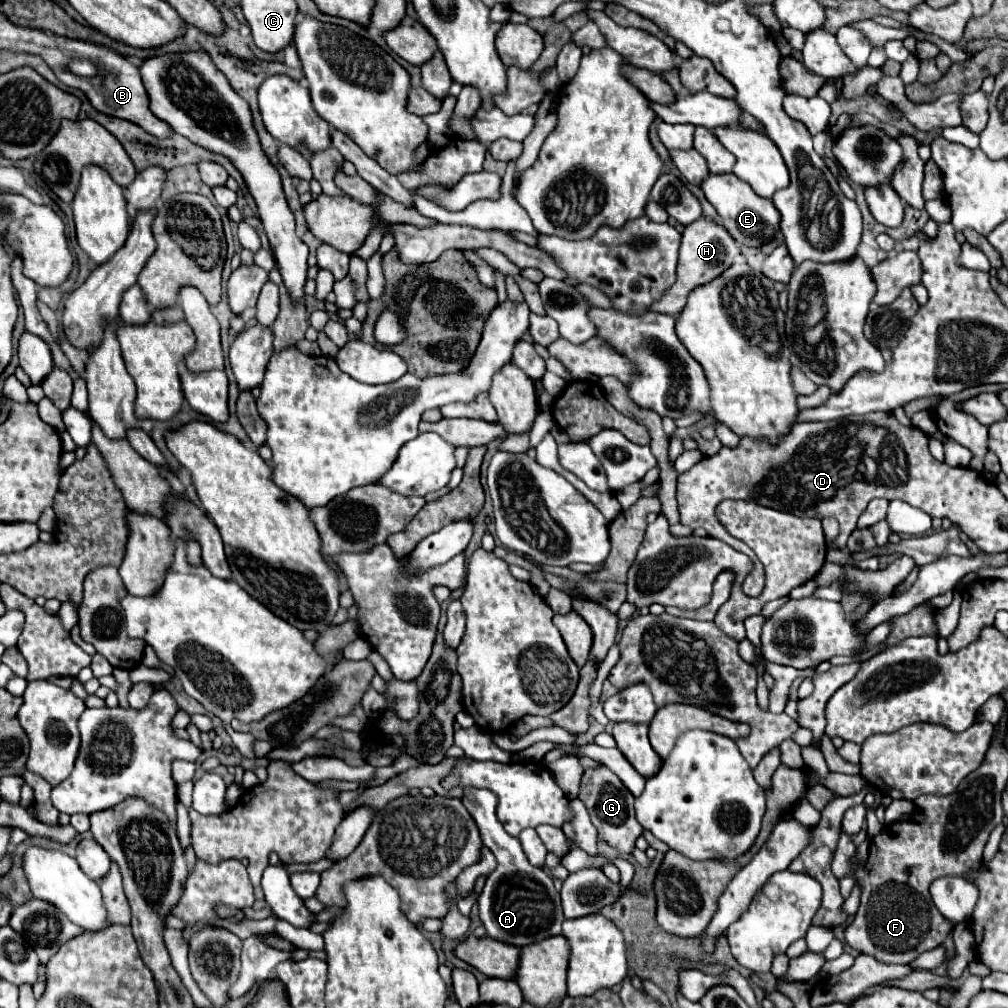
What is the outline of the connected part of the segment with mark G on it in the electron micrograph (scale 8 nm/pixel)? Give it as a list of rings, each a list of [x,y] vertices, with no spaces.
[[[601,765],[597,769],[585,769],[585,775],[581,779],[579,799],[587,805],[591,821],[597,827],[597,833],[603,841],[607,841],[619,853],[631,853],[635,849],[637,837],[643,835],[643,827],[635,819],[635,809],[633,809],[635,797],[627,791],[627,787],[619,781],[619,777],[613,771],[609,771],[609,767]]]

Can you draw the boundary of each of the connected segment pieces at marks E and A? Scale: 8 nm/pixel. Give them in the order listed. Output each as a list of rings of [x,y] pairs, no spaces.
[[[709,173],[709,177],[701,183],[701,189],[707,197],[707,201],[717,209],[717,213],[723,219],[723,227],[731,233],[731,237],[735,241],[739,241],[741,245],[747,247],[761,247],[765,243],[769,243],[771,239],[777,237],[779,233],[779,213],[773,207],[773,203],[769,199],[759,197],[749,183],[741,181],[739,177],[735,177],[733,173],[719,173],[713,175]]]
[[[463,789],[461,801],[471,813],[471,817],[477,821],[483,845],[497,857],[497,869],[487,877],[485,889],[477,899],[479,915],[487,929],[487,935],[515,947],[523,947],[559,935],[561,923],[565,921],[559,891],[553,887],[553,881],[547,871],[533,867],[527,861],[519,839],[511,837],[499,823],[495,815],[497,795],[487,789]]]

